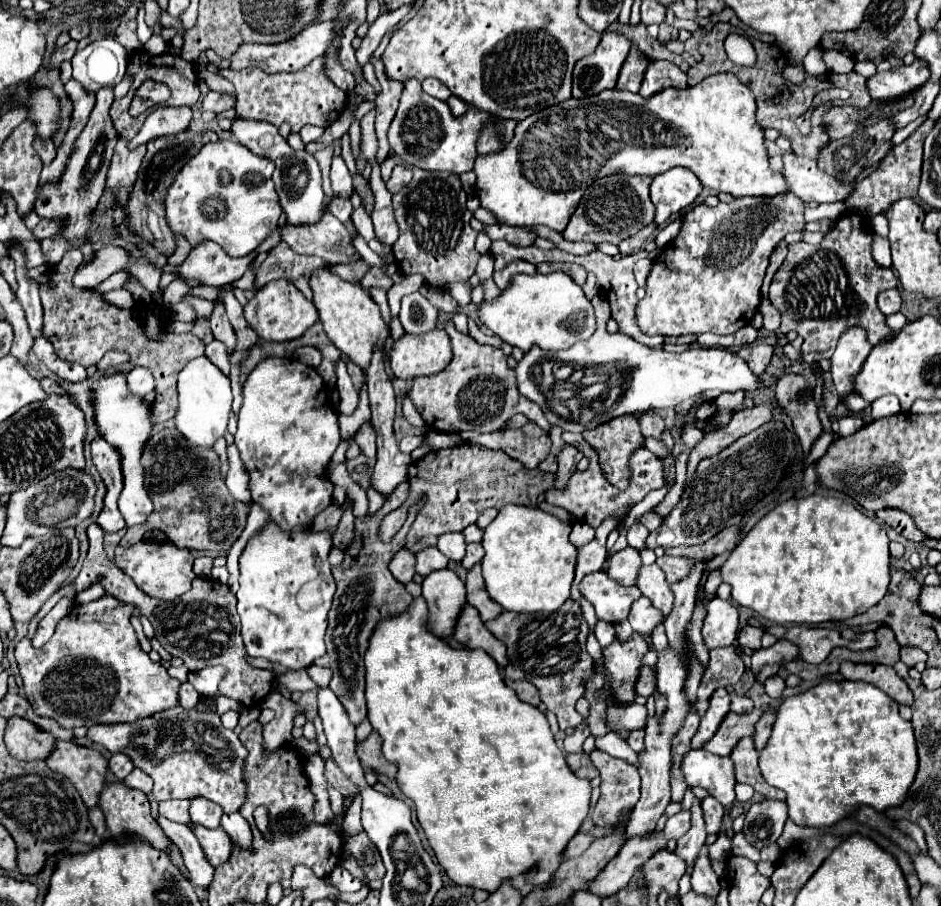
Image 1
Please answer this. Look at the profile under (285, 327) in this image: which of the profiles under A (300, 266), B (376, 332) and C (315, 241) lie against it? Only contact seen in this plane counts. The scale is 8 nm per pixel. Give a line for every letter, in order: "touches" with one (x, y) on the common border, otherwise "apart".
A: touches (290, 282)
B: touches (316, 308)
C: apart

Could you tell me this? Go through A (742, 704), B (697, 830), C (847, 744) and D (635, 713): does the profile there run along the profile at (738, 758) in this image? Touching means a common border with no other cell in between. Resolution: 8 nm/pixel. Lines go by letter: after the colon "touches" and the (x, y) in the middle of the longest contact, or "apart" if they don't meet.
A: apart
B: apart
C: touches (763, 776)
D: apart

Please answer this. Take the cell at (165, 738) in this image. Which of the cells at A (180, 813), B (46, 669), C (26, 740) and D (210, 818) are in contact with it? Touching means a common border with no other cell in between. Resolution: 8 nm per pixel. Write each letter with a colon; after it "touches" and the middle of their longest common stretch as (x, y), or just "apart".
A: touches (174, 798)
B: touches (120, 722)
C: apart
D: touches (210, 800)

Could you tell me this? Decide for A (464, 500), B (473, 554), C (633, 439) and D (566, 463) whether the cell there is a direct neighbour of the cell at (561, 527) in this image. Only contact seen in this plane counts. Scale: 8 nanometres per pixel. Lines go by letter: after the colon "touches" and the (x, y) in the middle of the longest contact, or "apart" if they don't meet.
A: touches (518, 504)
B: touches (483, 550)
C: apart
D: apart

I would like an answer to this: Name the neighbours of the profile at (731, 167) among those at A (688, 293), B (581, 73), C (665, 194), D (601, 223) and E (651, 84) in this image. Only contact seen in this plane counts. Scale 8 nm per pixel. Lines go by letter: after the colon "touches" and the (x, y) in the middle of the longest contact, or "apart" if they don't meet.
A: touches (756, 196)
B: touches (598, 93)
C: touches (684, 168)
D: touches (599, 178)
E: touches (662, 91)

